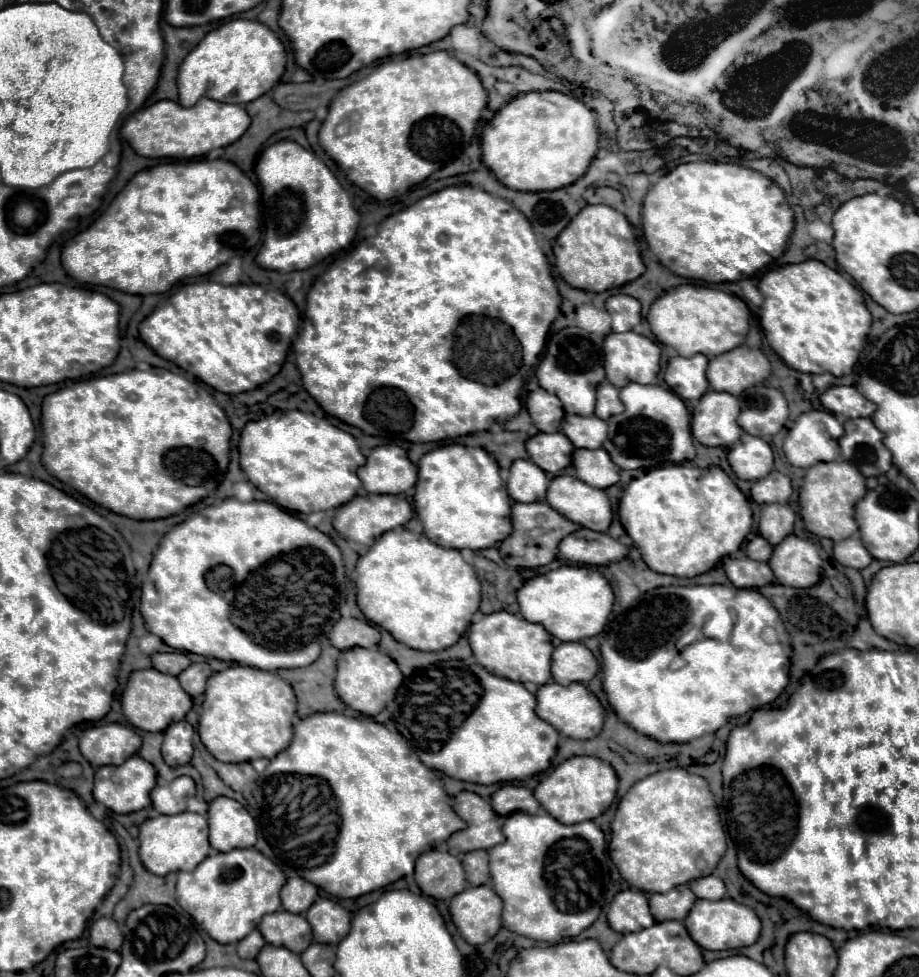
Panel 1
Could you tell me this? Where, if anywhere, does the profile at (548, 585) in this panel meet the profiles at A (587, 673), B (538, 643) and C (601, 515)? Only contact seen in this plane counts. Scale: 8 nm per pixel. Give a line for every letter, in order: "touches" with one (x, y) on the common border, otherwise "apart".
A: touches (572, 641)
B: touches (535, 623)
C: apart

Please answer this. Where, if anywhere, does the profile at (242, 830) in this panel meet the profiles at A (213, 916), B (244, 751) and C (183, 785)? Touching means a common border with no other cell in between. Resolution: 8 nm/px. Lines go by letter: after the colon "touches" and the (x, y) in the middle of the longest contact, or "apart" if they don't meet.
A: touches (232, 849)
B: apart
C: apart

